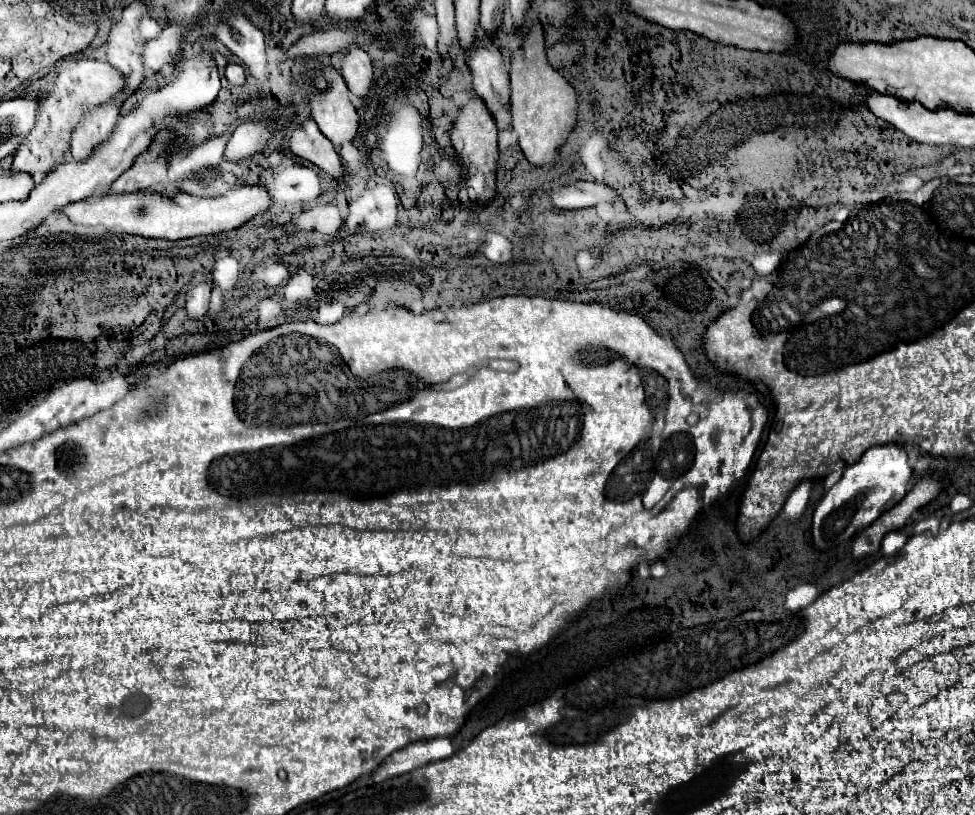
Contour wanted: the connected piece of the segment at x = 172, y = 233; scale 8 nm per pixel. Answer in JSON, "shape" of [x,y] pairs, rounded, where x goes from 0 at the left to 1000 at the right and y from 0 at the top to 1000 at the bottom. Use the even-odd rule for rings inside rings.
{"shape":[[[227,211],[214,228],[188,218],[186,231],[194,238],[182,238],[179,243],[167,243],[155,236],[141,236],[141,238],[97,238],[89,245],[71,250],[65,255],[69,267],[75,275],[91,277],[91,280],[106,280],[118,287],[141,287],[147,292],[169,292],[169,294],[188,294],[198,290],[212,290],[212,287],[227,287],[241,280],[247,280],[262,265],[274,260],[278,255],[278,240],[272,228],[243,228],[243,216],[239,211]],[[229,236],[235,236],[229,240]],[[212,240],[212,243],[206,243]],[[225,240],[225,243],[216,243]]]}

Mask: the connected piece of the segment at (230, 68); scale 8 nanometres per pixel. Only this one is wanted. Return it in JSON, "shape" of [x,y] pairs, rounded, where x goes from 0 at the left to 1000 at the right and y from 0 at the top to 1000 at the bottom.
{"shape":[[[233,79],[233,83],[231,83],[231,96],[239,103],[239,106],[249,106],[251,103],[251,86],[249,86],[249,81],[245,81],[245,79]]]}

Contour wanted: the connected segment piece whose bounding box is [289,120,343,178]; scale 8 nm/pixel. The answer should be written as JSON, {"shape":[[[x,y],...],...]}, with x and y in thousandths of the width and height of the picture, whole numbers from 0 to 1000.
{"shape":[[[315,147],[309,157],[301,162],[296,182],[303,191],[317,196],[319,201],[335,211],[339,218],[348,218],[352,213],[352,201],[344,179],[331,167],[331,162],[321,147]]]}

